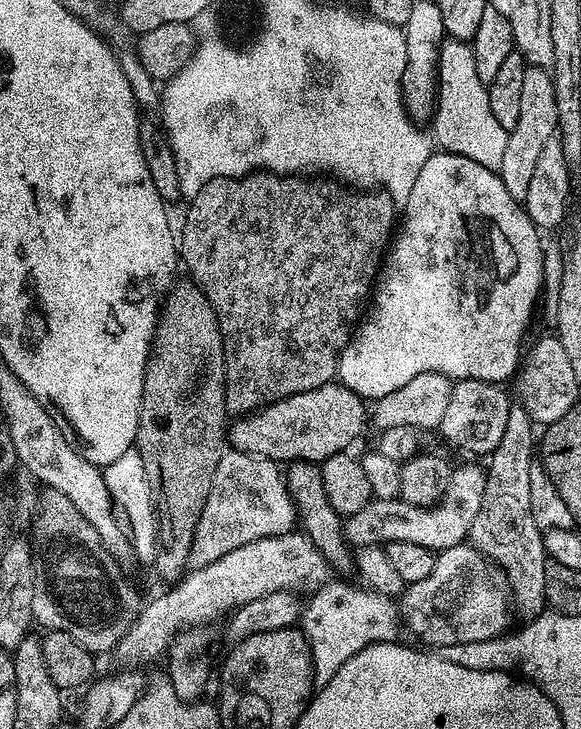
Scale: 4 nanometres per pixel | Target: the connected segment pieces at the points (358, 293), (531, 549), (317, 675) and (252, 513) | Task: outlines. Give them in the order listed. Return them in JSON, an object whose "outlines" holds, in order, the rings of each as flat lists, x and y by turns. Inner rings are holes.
{"outlines":[[[257,170,247,176,214,178,187,201,188,213,184,216,184,229,178,232,178,252,182,264,188,267,191,283,197,284,216,312,224,339,224,404,233,417,257,412,258,409,285,400,306,390,333,383,338,372,340,351,353,339,354,329,362,316,362,309,370,296,370,289,378,276,378,269,386,256,394,225,398,220,397,205,383,190,357,190,339,179,324,174,281,174]],[[523,401,509,403,506,429,496,449,487,457,486,488,482,506,467,539,508,575,510,600,524,618,535,618,545,611,544,587,546,586,546,553,542,529,534,522,530,506,530,470,534,467,536,426]],[[329,582,311,593,303,605,302,631,312,651,312,682,323,686,354,654,371,644,386,644,397,639,398,612,393,601,376,592,355,588,352,582]],[[225,451,218,462,218,470,214,470,214,482,194,530,189,565,201,568,210,562,218,562,222,554,230,554,230,550,238,550,238,546,246,546,246,542,286,534,297,527,295,502,288,492,285,473,280,468,277,461,264,456]]]}

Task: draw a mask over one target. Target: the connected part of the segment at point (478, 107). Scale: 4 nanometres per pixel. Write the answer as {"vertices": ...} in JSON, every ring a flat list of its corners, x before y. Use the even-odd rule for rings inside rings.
{"vertices":[[448,38,440,45,435,118,431,131,435,143,443,151,470,158,470,162,478,162,478,166,486,166,486,170,491,172,500,171,509,133,490,110,488,85,482,82,482,78,478,78,478,69,474,66,474,50,469,41]]}

